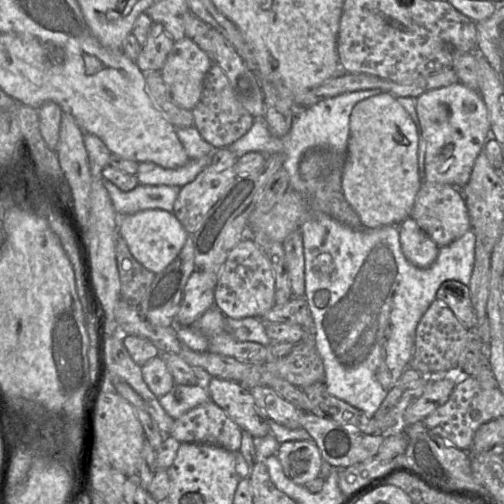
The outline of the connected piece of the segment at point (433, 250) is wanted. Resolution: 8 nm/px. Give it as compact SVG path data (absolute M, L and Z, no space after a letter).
M410 216L399 225L401 250L407 260L419 268L427 268L438 256L439 246Z

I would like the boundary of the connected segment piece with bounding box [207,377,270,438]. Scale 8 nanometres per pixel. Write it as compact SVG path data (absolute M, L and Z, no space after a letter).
M212 377L207 391L211 400L222 408L242 431L247 431L253 438L270 434L269 417L258 407L250 389L235 381Z

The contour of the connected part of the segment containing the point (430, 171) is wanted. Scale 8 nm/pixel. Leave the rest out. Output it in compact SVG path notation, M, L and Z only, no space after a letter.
M461 82L430 90L416 98L416 112L426 143L423 182L446 184L462 189L470 178L477 156L483 150L486 141L492 138L490 136L489 113L480 93L478 90L466 87Z

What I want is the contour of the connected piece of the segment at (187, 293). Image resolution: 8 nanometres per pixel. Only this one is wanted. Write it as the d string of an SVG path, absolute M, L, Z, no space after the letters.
M194 270L185 285L183 299L176 315L176 323L189 327L206 310L214 306L216 283L216 277L207 277Z

